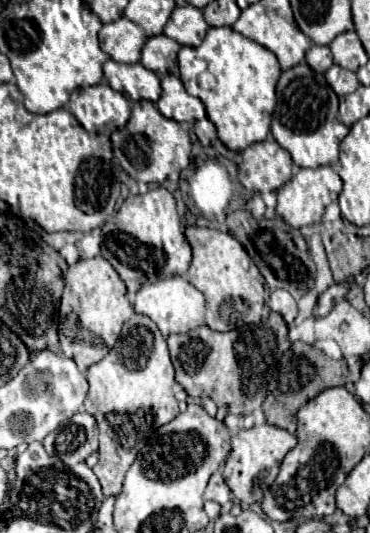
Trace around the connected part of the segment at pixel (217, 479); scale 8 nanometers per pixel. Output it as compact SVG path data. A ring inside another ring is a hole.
M217 471L211 475L209 479L209 485L205 489L205 499L211 499L211 501L217 501L219 505L225 505L231 501L231 489L227 487L223 475Z

